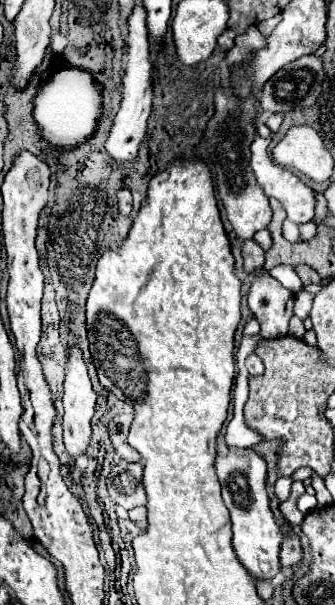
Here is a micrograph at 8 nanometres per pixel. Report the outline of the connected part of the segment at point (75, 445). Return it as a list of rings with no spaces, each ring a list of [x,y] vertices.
[[[67,348],[69,350],[69,358],[67,358],[67,372],[65,372],[65,394],[63,394],[63,438],[65,438],[65,448],[71,456],[81,456],[89,444],[89,436],[91,436],[91,418],[93,418],[93,410],[95,410],[95,402],[97,402],[97,392],[91,386],[89,374],[87,374],[87,366],[83,362],[83,354],[79,352],[79,348]]]

